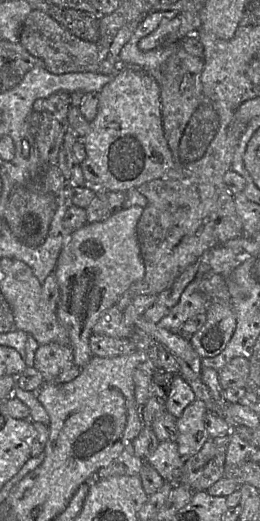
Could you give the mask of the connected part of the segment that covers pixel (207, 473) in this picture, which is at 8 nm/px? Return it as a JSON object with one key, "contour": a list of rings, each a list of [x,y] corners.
{"contour":[[[229,436],[209,437],[201,449],[184,458],[184,465],[178,479],[191,491],[206,491],[223,477]]]}

